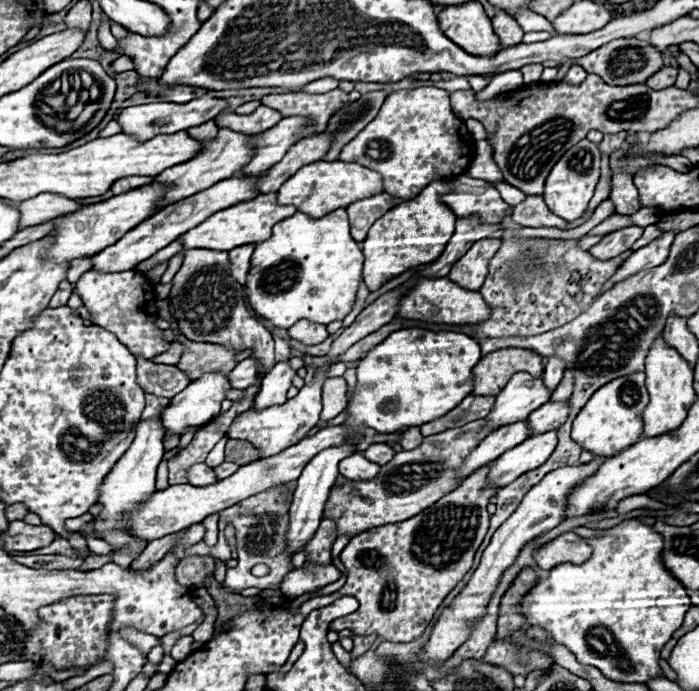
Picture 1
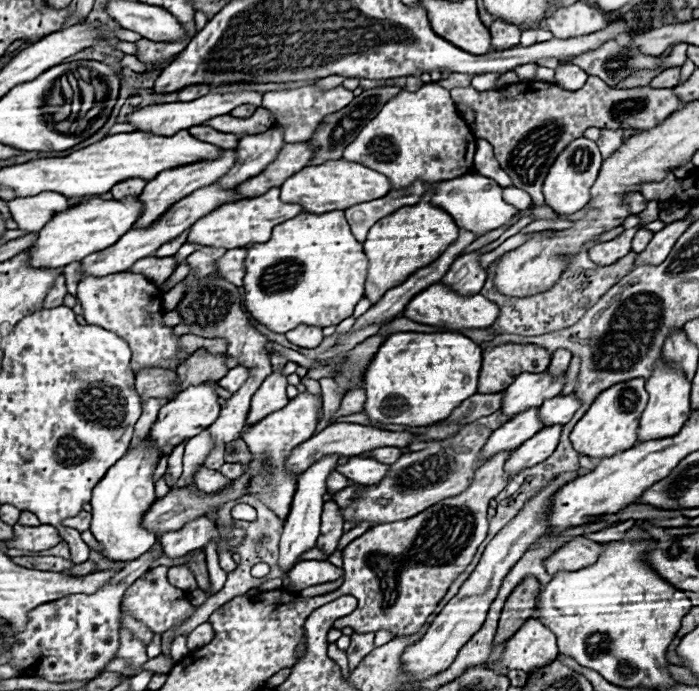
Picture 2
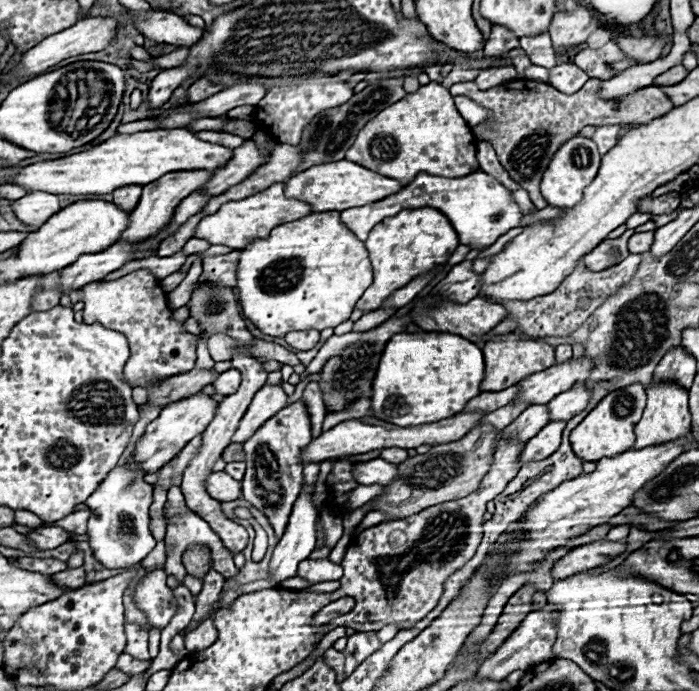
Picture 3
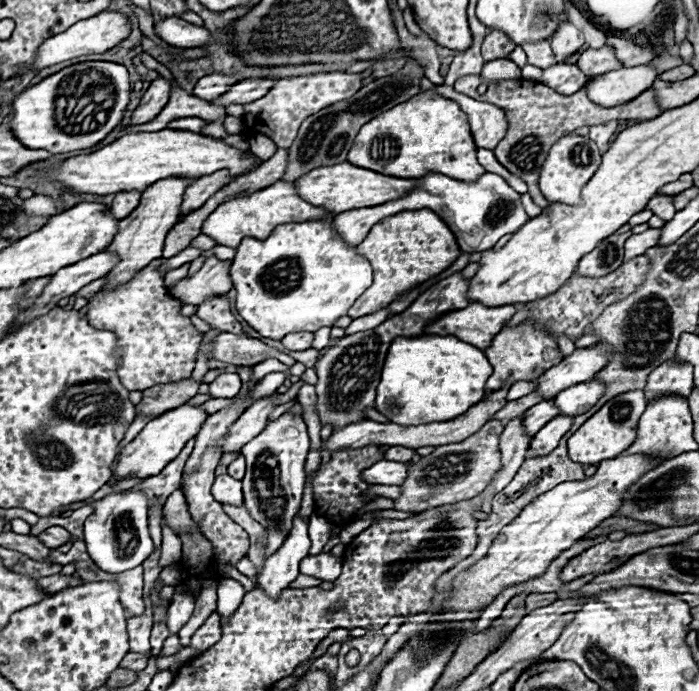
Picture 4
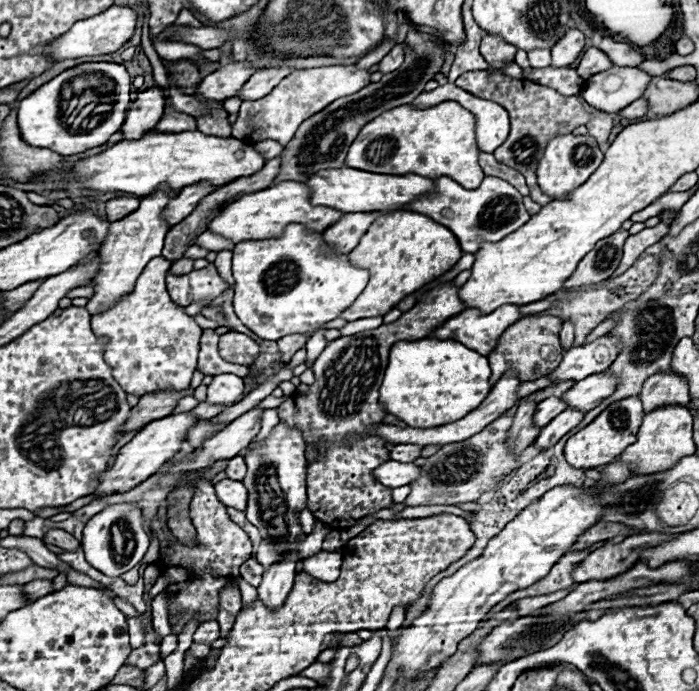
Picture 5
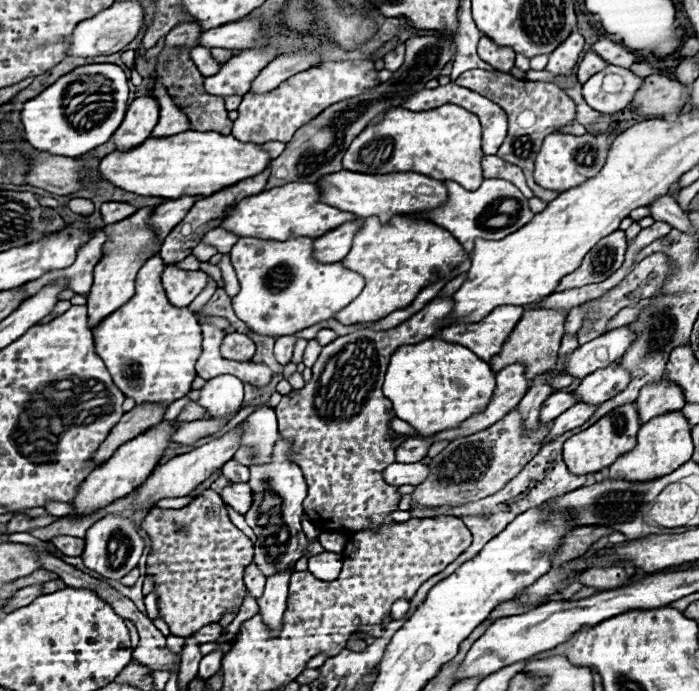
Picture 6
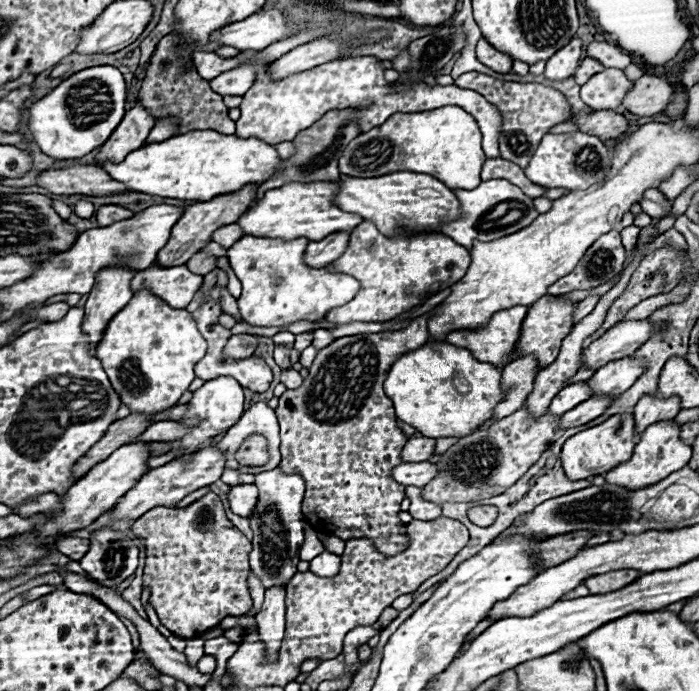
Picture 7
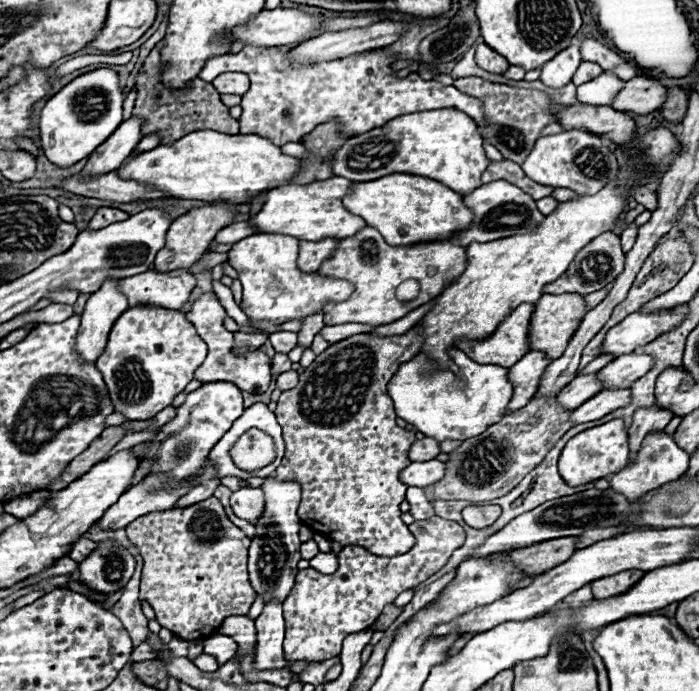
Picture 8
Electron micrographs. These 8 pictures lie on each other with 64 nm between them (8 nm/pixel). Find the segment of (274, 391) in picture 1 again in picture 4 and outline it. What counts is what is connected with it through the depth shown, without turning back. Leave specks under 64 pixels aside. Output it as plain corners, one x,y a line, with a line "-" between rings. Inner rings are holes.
274,392
270,396
264,396
264,398
256,400
250,408
244,410
244,414
230,428
230,436
226,434
226,438
220,440
222,452
236,452
236,450
240,450
254,436
258,436
258,432
264,430
266,420
268,420
268,414
278,406
274,402
276,396
278,396
278,392

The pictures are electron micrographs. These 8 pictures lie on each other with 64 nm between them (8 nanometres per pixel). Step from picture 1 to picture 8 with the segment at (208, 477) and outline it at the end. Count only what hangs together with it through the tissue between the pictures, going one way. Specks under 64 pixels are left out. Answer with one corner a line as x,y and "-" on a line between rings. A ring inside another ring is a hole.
244,486
240,490
234,490
230,496
230,506
236,516
240,516
242,520
250,520
254,524
264,508
262,488

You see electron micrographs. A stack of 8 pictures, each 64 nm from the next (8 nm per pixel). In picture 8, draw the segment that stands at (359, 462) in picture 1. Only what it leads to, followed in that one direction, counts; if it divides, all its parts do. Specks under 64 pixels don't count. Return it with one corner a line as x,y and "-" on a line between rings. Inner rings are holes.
428,460
428,462
410,462
402,472
400,472
400,480
408,486
418,486
418,488
426,488
436,484
442,476
444,476
446,468
444,462
438,460

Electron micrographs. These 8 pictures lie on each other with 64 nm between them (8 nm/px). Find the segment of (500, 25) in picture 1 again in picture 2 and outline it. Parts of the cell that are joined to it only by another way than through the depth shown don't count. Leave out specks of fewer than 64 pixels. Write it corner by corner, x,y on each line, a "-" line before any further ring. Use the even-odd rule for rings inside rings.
494,20
490,24
490,32
492,32
492,50
506,50
506,48
514,48
520,44
522,30
516,24

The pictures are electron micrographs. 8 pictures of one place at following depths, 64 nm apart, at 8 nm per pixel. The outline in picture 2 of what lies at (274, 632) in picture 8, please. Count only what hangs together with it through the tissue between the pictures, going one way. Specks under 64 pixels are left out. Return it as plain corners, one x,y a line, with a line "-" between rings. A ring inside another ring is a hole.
330,454
330,456
322,456
320,460
316,460
312,466
308,466
300,476
298,476
298,490
294,494
294,500
292,500
292,510
286,518
286,524
284,524
284,534
282,534
282,540
280,540
280,566
284,572
288,572
296,562
298,558
314,548
316,544
316,538
318,538
318,528
320,528
320,516
322,516
322,506
326,502
326,480
328,476
336,470
336,464
342,456
338,454

